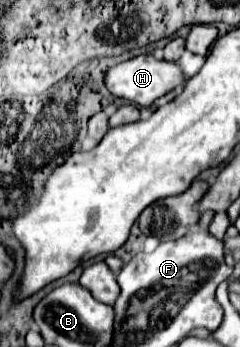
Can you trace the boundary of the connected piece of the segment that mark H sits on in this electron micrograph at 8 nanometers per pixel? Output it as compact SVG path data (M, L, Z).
M138 55L128 61L122 61L114 67L110 67L104 77L104 85L114 97L126 99L140 107L150 107L158 97L166 95L180 83L182 83L182 71L176 67L176 63L156 61L152 55Z

